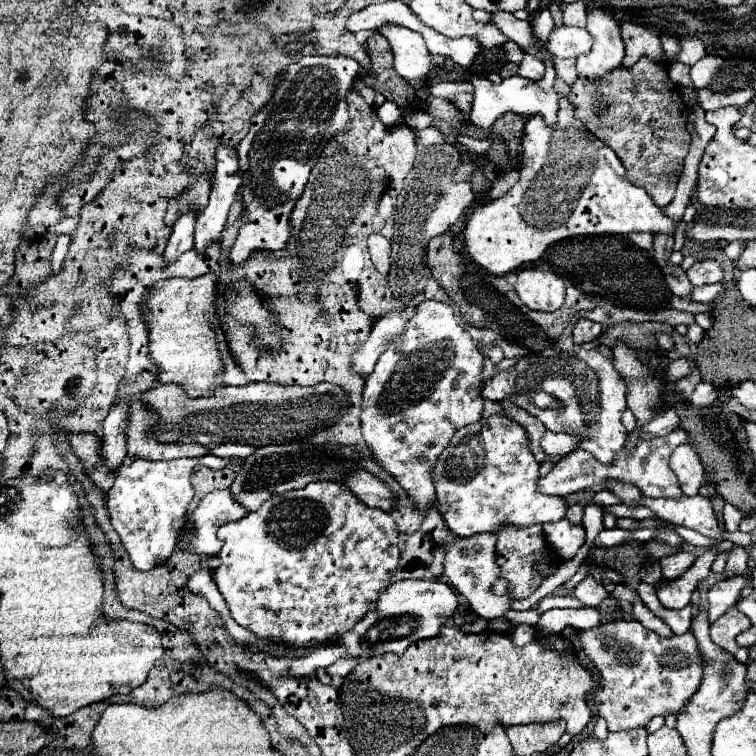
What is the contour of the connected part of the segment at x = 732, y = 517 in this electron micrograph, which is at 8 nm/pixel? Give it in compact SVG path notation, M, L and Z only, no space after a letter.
M725 501L725 509L723 509L723 521L725 521L725 529L727 531L739 531L739 523L743 519L743 513L737 511L737 507L729 501Z

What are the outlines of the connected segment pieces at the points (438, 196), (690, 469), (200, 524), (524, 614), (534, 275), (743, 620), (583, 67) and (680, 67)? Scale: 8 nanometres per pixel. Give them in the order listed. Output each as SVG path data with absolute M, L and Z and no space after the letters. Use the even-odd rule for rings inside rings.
M434 126L417 131L417 153L413 171L407 175L403 191L397 199L397 217L395 217L395 235L391 239L391 271L389 287L397 299L409 301L423 291L429 277L429 267L425 263L429 239L443 235L463 213L463 209L473 201L471 181L453 183L453 175L459 165L463 165L463 155L459 149L445 141L445 135Z
M679 445L671 454L669 467L679 479L679 485L685 495L697 495L703 481L705 481L705 469L703 463L695 451L695 447Z
M231 489L213 491L201 499L199 507L193 509L193 537L189 543L179 543L179 549L187 549L193 553L217 555L223 547L223 541L217 537L217 529L227 521L237 521L247 515L247 507L243 507L231 493Z
M529 609L529 611L509 611L509 613L505 613L505 617L509 621L513 621L513 623L527 623L531 627L535 627L537 621L539 621L539 613L535 609Z
M521 269L517 273L515 291L521 301L535 311L557 311L565 301L565 283L553 271Z
M731 607L711 625L711 639L719 647L727 649L739 662L745 663L749 656L748 650L735 645L735 635L747 627L751 627L751 621L741 611L737 611L737 607Z
M599 7L589 9L587 31L593 35L593 49L589 55L577 59L577 71L579 77L593 81L621 67L625 47L615 19Z
M673 61L673 63L667 65L667 69L669 69L669 77L671 77L673 83L677 83L677 85L681 85L681 87L691 85L689 67L687 67L687 65L683 65L683 63L679 63L679 61Z

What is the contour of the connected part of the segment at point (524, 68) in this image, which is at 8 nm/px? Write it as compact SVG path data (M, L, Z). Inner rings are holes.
M525 53L523 61L519 65L519 75L527 77L527 79L539 79L539 77L543 77L543 73L545 73L543 61L539 61L539 59L531 57L529 53Z

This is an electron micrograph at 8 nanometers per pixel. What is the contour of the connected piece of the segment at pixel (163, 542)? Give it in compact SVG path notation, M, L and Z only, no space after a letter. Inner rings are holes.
M133 459L119 467L115 483L107 493L107 507L133 567L149 571L173 553L195 495L189 479L193 467L195 463L153 463L149 459Z

